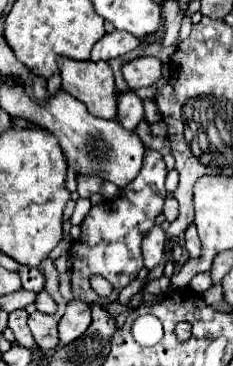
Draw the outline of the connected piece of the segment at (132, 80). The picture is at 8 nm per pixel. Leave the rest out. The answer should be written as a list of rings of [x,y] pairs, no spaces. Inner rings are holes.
[[[138,57],[124,65],[124,79],[130,89],[150,87],[162,75],[162,63],[156,57]]]

